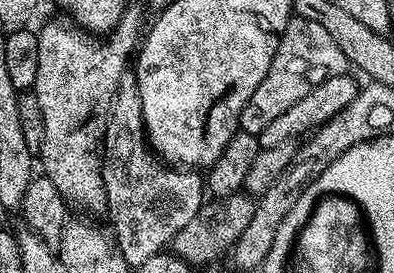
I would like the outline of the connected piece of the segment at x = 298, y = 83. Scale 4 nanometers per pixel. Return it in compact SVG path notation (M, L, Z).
M292 16L281 35L265 79L261 79L257 91L249 95L249 103L245 103L241 111L240 130L258 135L265 131L265 127L269 127L269 123L273 123L273 119L285 115L285 111L289 111L293 103L301 103L301 99L305 99L305 95L309 95L313 87L325 83L325 79L333 75L348 72L348 69L349 62L345 59L345 51L341 51L341 47L333 43L329 31L325 31L321 23L309 23L309 19Z

